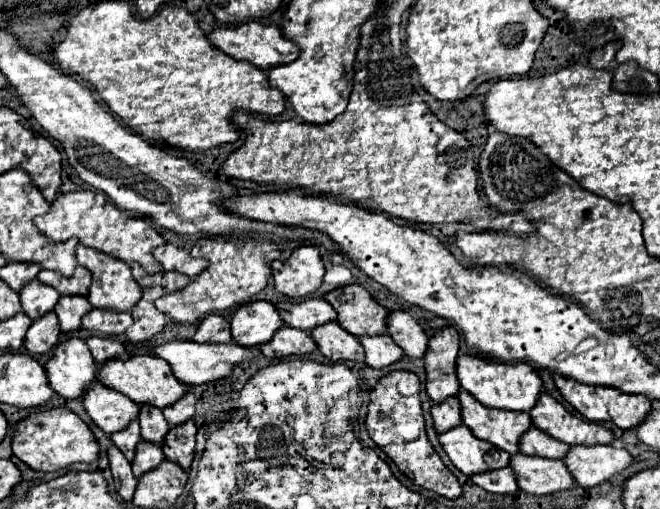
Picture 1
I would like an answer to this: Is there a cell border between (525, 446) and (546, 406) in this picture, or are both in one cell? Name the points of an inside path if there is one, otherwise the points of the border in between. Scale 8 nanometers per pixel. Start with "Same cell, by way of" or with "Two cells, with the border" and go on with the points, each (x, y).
Two cells, with the border (533, 425), (549, 434), (552, 438), (565, 442), (571, 447)

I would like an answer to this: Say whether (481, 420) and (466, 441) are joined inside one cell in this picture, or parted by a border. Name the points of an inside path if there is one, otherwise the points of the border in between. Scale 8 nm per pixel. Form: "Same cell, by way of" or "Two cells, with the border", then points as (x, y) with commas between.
Two cells, with the border (463, 423), (470, 428), (476, 438), (490, 442), (490, 444), (495, 444), (496, 448), (508, 452)

